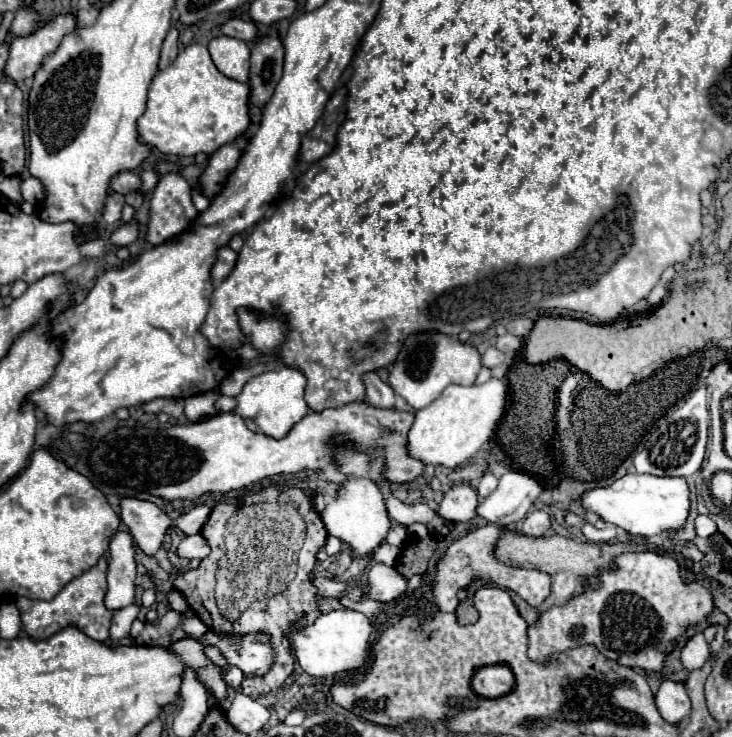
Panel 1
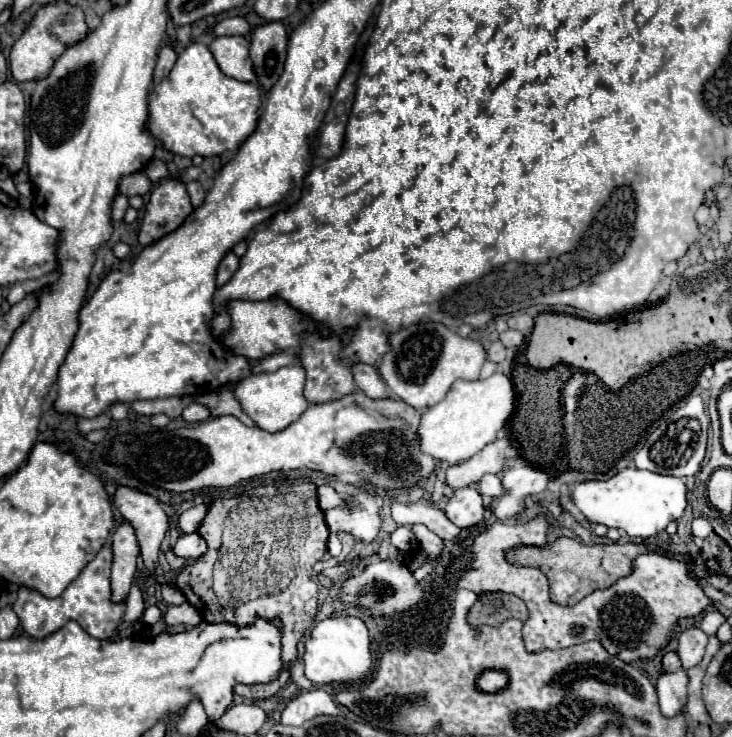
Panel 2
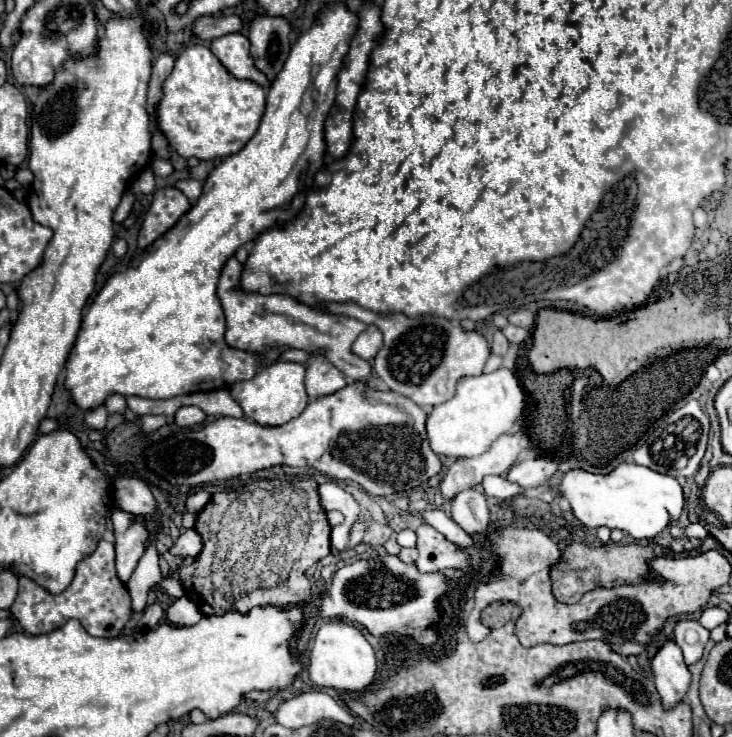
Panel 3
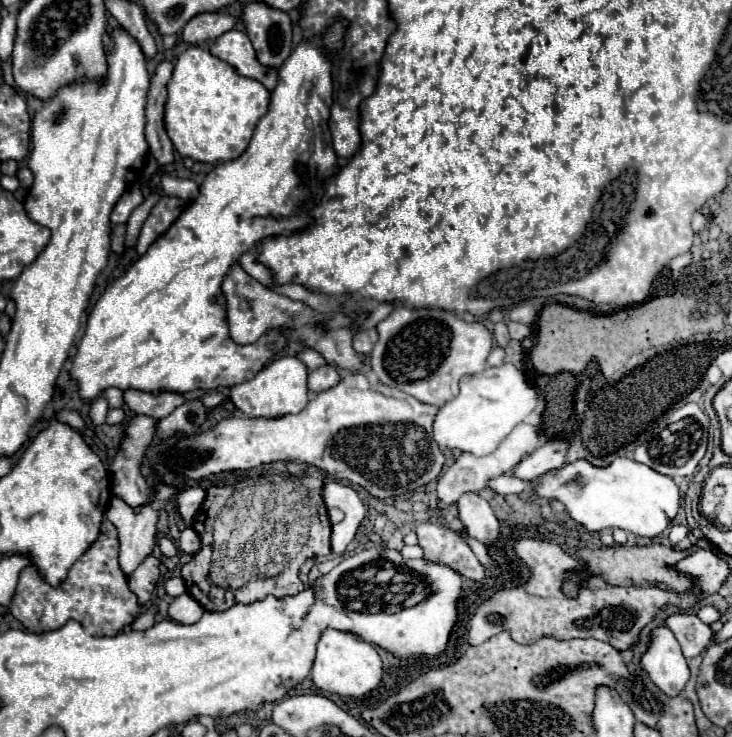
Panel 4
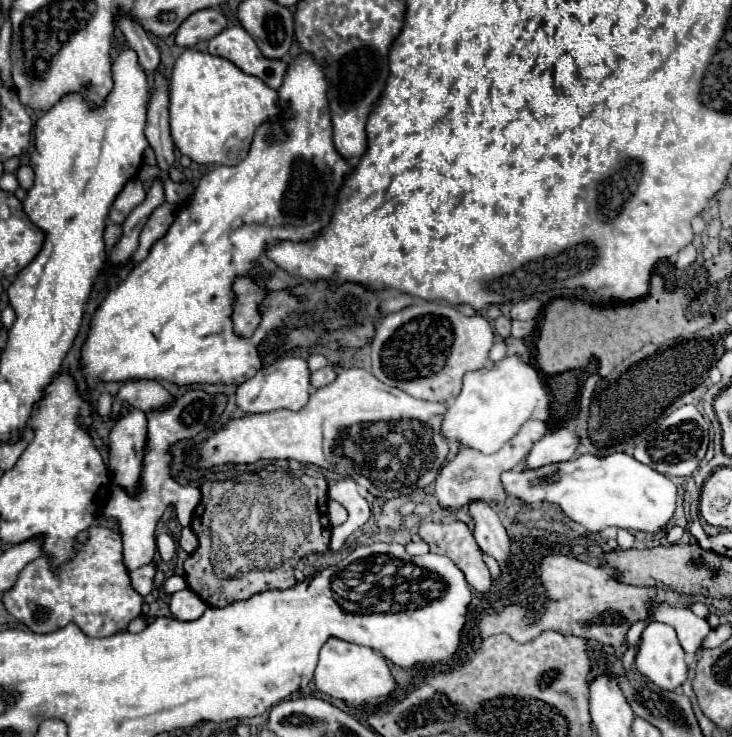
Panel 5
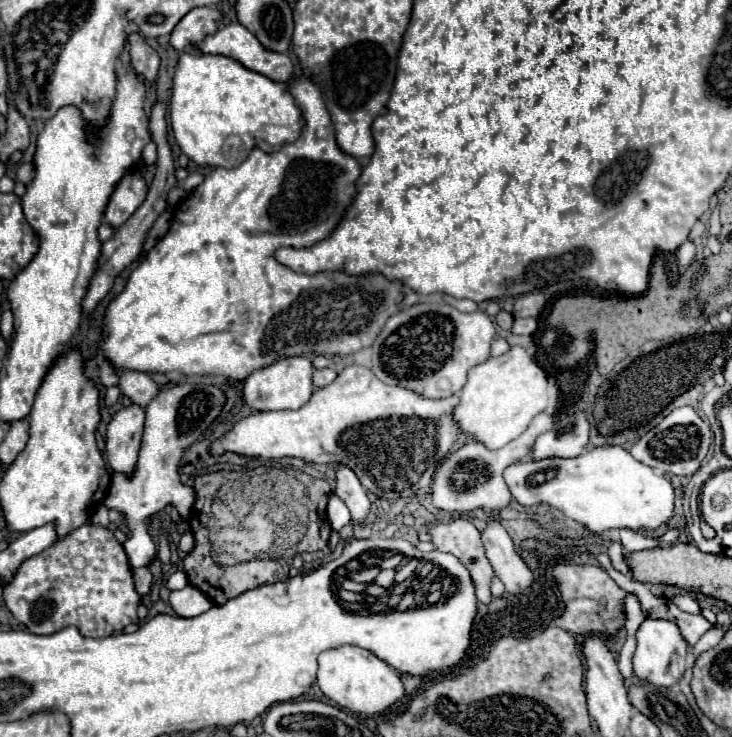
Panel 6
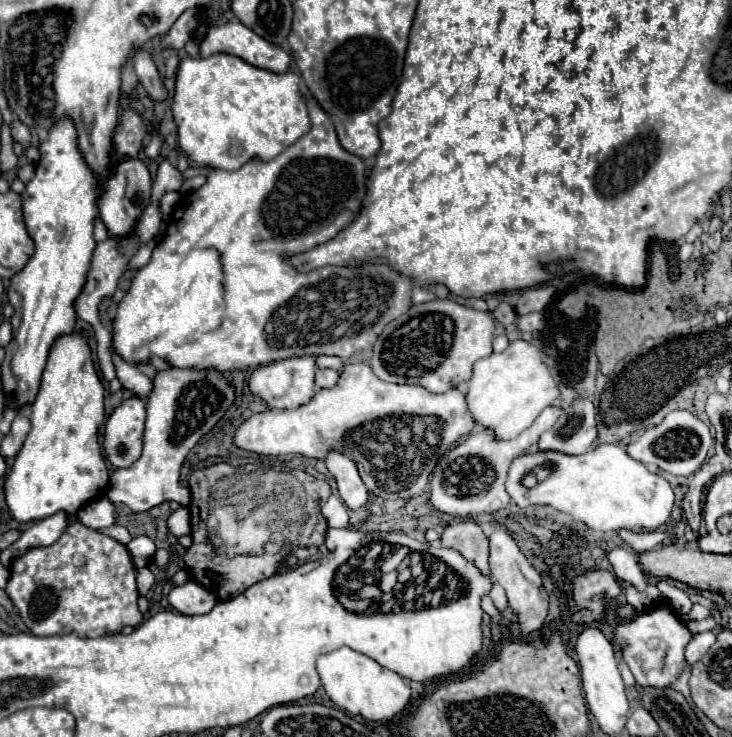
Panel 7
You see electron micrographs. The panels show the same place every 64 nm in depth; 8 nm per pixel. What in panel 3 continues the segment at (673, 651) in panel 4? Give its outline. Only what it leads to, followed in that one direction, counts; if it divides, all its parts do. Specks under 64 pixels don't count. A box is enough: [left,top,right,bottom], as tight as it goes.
[650,640,690,708]

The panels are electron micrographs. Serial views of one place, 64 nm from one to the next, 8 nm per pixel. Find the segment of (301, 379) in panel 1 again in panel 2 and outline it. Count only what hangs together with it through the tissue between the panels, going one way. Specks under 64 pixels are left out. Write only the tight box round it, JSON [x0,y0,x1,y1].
[234,366,308,432]

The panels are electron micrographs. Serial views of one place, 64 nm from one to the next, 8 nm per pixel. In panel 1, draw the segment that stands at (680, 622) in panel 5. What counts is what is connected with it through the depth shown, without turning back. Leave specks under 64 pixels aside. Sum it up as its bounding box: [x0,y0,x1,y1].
[680,632,708,670]

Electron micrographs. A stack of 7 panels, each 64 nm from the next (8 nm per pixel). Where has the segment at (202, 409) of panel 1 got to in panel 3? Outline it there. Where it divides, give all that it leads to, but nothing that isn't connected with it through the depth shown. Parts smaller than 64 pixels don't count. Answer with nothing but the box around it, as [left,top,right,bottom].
[174,406,206,428]

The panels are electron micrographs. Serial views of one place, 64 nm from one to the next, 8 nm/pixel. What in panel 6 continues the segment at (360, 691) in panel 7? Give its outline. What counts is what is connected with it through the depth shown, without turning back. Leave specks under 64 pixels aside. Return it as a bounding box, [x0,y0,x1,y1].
[318,644,404,716]

